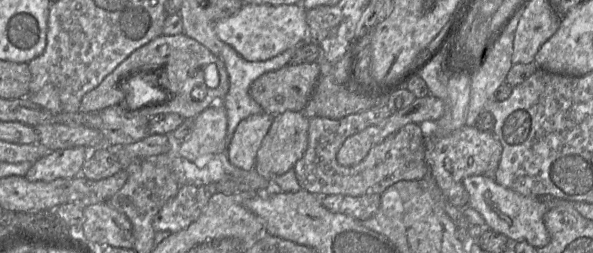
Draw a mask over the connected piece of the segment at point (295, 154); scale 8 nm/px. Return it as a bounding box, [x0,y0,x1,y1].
[255,112,309,180]

